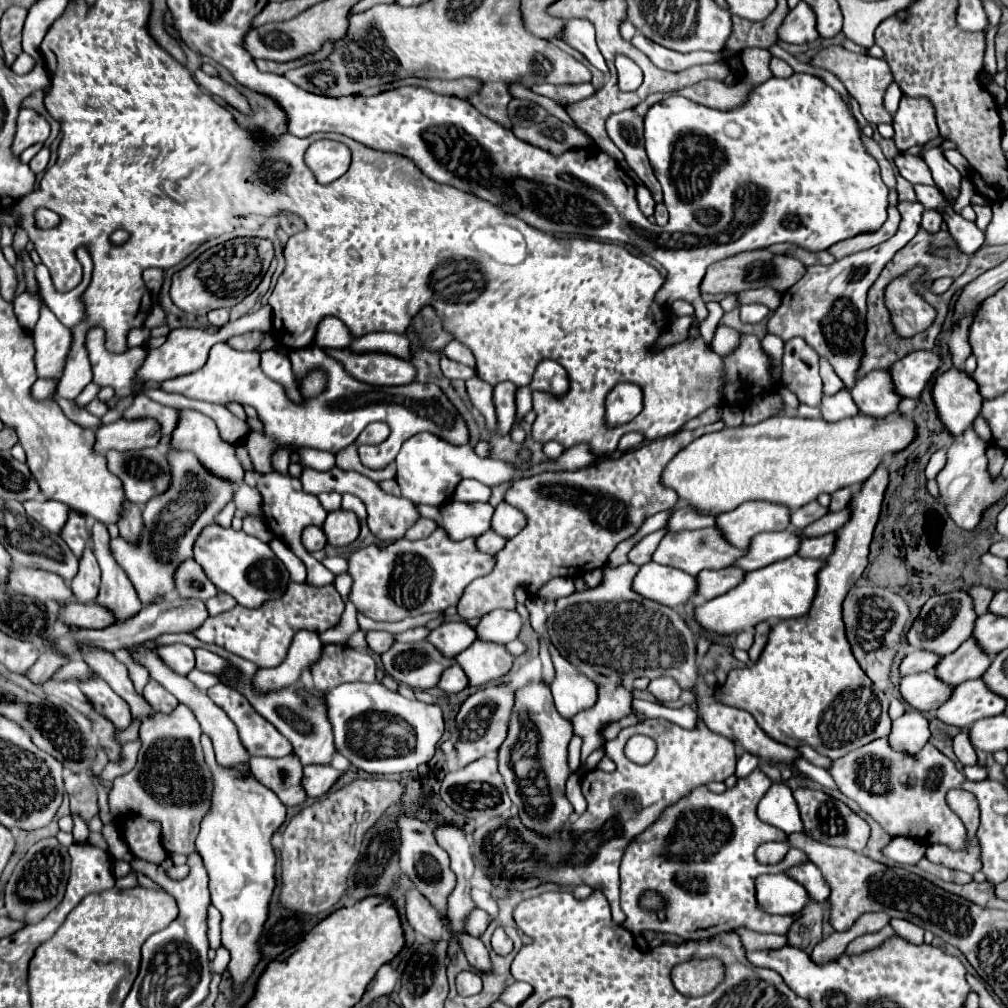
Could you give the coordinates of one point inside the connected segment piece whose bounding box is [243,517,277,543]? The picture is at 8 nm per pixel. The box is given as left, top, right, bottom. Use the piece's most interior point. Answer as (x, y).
(251, 526)

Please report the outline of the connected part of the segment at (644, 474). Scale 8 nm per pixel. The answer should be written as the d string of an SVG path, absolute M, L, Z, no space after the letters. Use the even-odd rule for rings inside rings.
M723 421L693 429L693 431L679 431L677 435L657 439L657 441L647 441L639 449L627 451L621 459L603 459L597 465L591 465L581 471L565 471L565 473L541 473L535 477L529 477L525 481L517 481L509 487L505 493L505 501L511 505L517 505L527 515L527 527L515 535L513 539L507 541L507 545L497 553L497 567L493 573L475 579L465 591L463 597L457 603L457 611L461 619L465 621L475 621L483 617L485 613L493 609L515 609L515 587L525 585L531 595L539 591L541 585L545 585L553 577L583 577L587 569L593 567L603 567L607 561L607 555L615 549L617 543L633 537L643 521L659 511L671 509L679 497L671 487L665 487L661 483L661 473L665 465L689 443L699 439L701 435L721 431L725 425Z

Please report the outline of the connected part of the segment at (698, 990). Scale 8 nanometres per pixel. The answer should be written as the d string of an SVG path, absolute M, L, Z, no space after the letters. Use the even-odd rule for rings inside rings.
M689 959L679 963L671 971L671 979L679 993L687 997L699 997L711 993L725 977L725 967L721 959Z

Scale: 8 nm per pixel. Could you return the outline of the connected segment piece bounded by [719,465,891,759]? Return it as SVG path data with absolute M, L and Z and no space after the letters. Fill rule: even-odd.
M881 465L877 467L875 475L863 483L863 489L853 495L851 519L843 529L837 531L837 547L833 555L827 559L827 565L819 571L819 589L817 589L809 615L777 621L769 631L769 643L763 649L759 661L747 669L733 669L727 677L727 683L721 687L721 693L719 693L719 701L749 711L755 717L757 725L775 741L785 743L789 747L809 745L817 753L829 759L847 755L849 751L855 751L873 739L887 737L891 731L891 719L887 715L889 703L885 699L879 699L873 693L871 679L865 675L865 671L859 667L857 659L853 657L851 645L847 641L843 609L841 609L847 591L867 567L869 543L871 543L875 523L879 519L887 481L889 481L887 469Z

